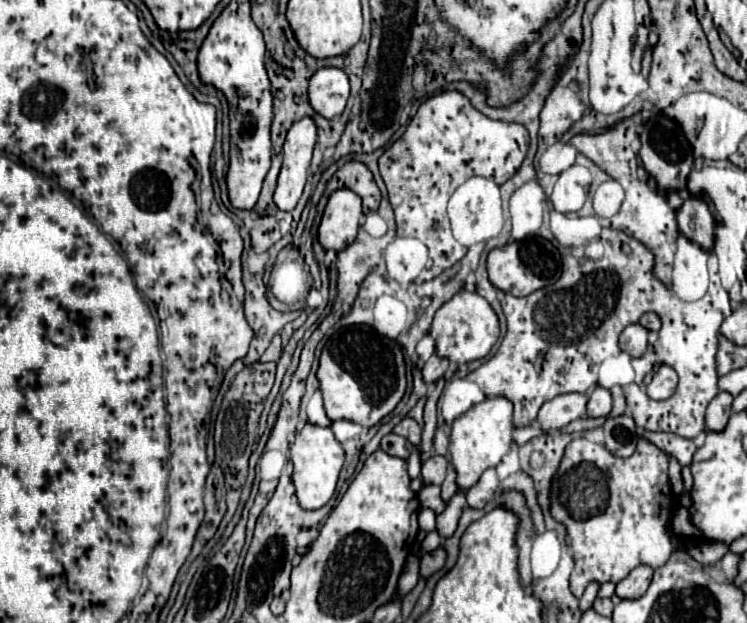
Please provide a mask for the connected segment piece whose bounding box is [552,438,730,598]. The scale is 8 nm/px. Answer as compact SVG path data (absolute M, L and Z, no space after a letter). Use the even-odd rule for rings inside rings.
M584 438L572 440L566 448L560 470L552 484L552 516L566 526L568 538L570 538L570 548L576 558L574 574L570 578L570 588L574 590L574 596L580 598L586 584L592 580L618 584L622 578L626 578L630 574L630 570L634 570L640 564L658 568L676 550L684 550L686 554L690 554L694 560L698 560L702 564L714 564L730 550L730 546L726 542L704 540L704 538L684 542L682 538L678 538L670 528L674 512L676 512L676 496L674 496L674 492L670 488L670 480L668 480L668 456L662 454L654 444L640 438L636 452L630 458L618 458L618 456L610 454L606 450L606 446L602 446L602 444L596 444L596 442L590 442ZM594 502L604 502L606 506L604 506L604 512L590 516L590 506L594 506Z

